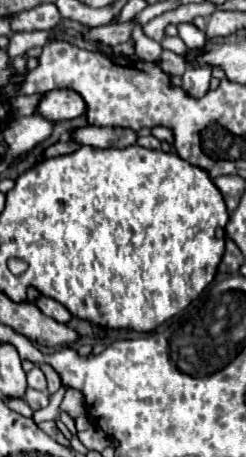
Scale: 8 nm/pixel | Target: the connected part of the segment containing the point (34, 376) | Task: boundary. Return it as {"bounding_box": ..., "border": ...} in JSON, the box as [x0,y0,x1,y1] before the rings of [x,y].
{"bounding_box":[28,367,46,391],"border":[[[34,367],[28,373],[28,387],[38,389],[38,391],[46,391],[46,377],[44,377],[44,373],[38,367]]]}

